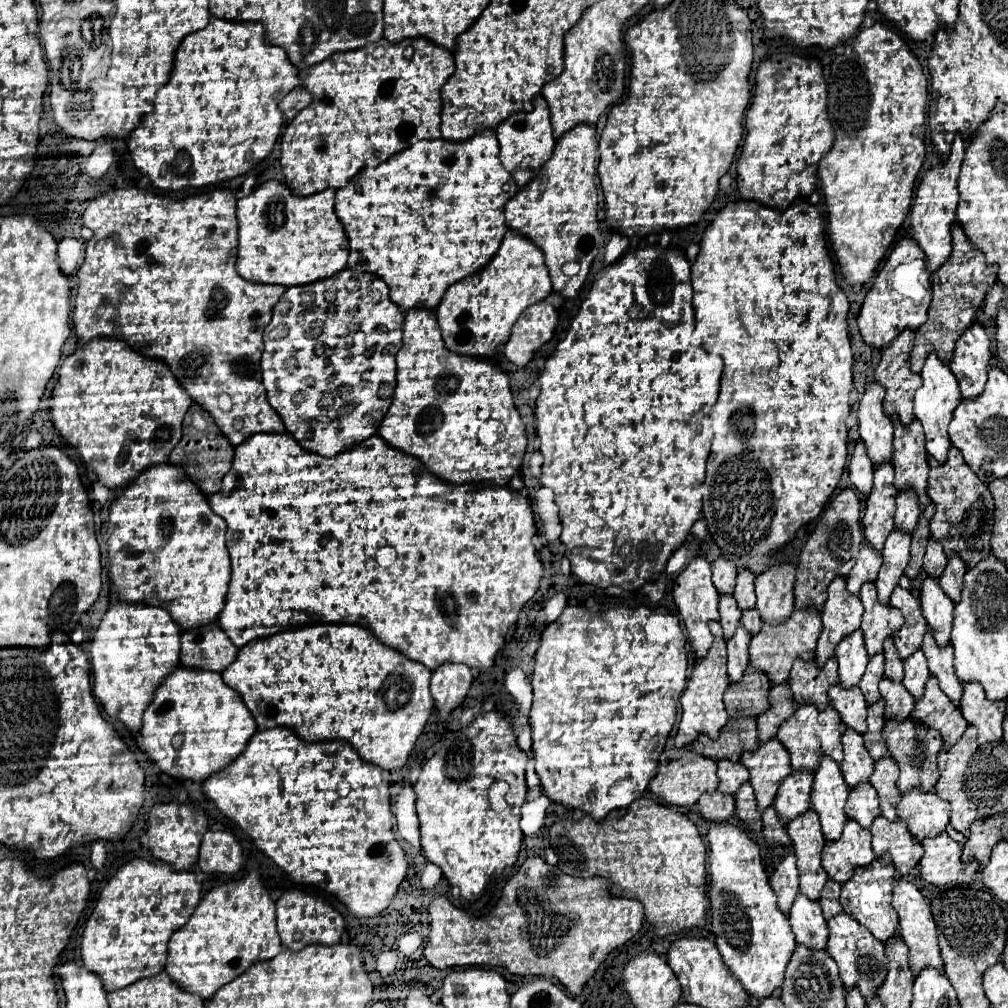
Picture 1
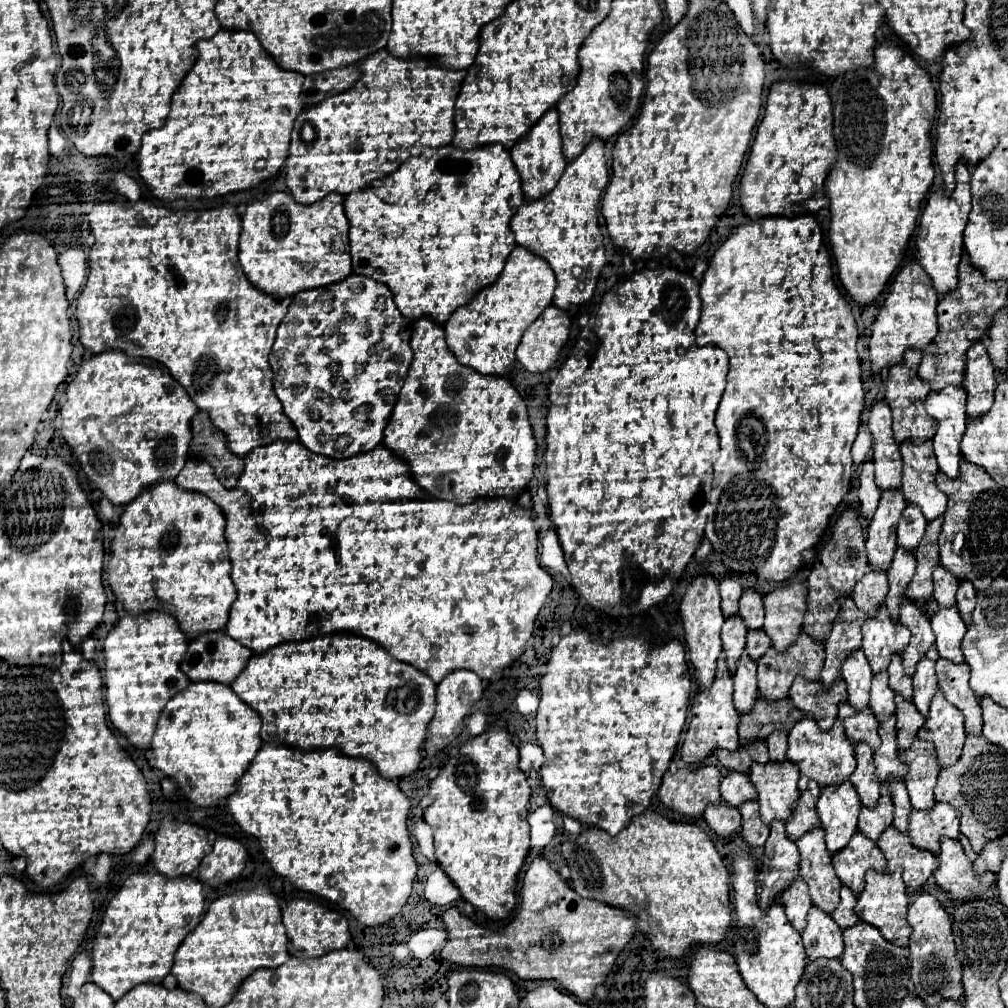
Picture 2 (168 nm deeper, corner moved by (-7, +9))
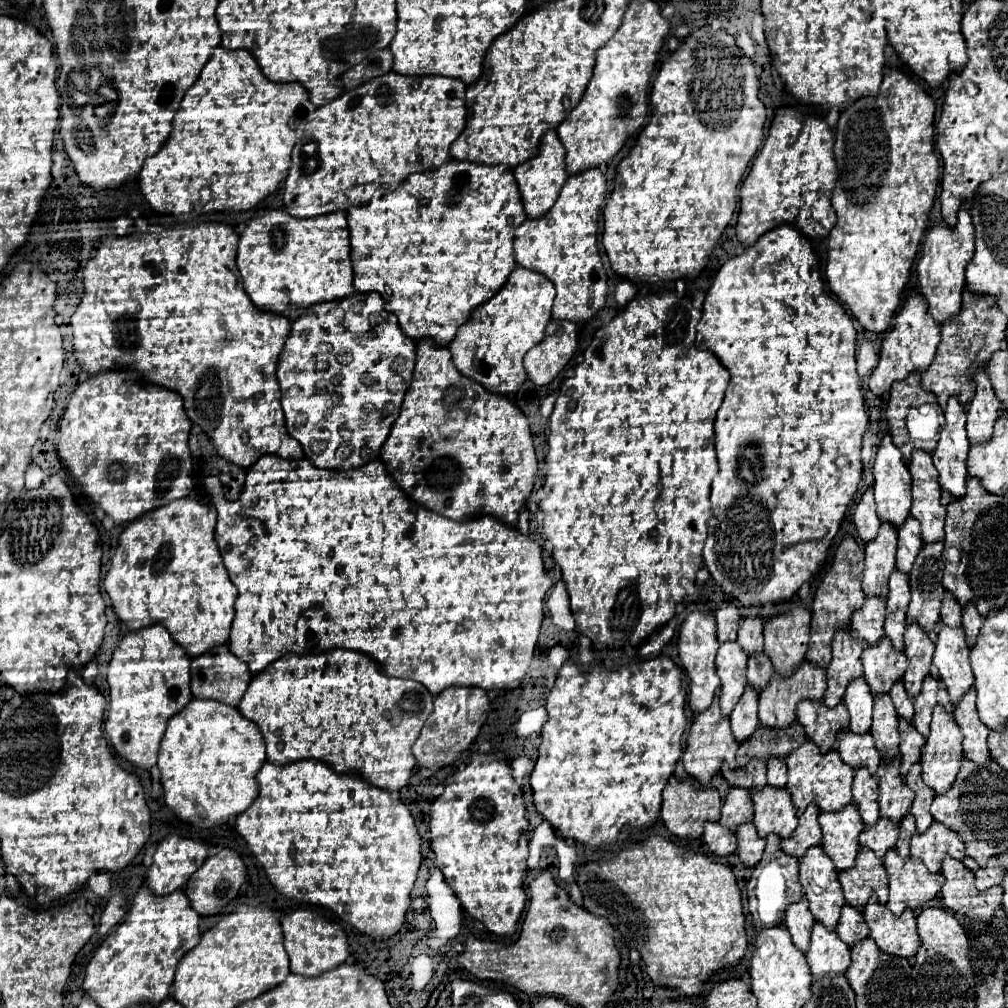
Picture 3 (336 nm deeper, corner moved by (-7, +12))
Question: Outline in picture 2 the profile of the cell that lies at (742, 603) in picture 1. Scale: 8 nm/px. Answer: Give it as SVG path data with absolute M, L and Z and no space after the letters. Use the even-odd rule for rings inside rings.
M746 588L740 598L740 616L744 618L748 628L762 628L764 622L764 606L762 606L762 594L758 594L752 588Z

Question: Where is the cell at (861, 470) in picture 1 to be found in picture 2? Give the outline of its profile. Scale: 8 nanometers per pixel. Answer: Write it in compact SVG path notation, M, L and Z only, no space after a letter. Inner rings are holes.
M870 460L862 464L858 496L860 496L860 514L864 518L872 518L880 500L880 488L874 482L874 464Z

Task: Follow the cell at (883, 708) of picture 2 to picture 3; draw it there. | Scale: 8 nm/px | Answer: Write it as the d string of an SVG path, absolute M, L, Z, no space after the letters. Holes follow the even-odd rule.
M880 695L880 699L874 703L872 737L882 759L890 761L898 755L898 715L890 701L890 695Z

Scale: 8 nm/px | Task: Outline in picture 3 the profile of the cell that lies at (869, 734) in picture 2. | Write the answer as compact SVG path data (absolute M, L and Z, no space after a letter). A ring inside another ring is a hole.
M842 731L838 737L838 753L840 759L852 769L866 767L872 775L876 775L880 765L880 753L874 747L872 735L856 735L852 731Z

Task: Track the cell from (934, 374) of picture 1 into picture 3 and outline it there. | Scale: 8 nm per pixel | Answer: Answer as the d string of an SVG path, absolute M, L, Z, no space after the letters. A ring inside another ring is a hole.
M950 399L946 407L946 425L940 433L936 451L932 453L934 467L938 469L938 483L942 491L948 491L952 497L962 499L966 495L966 459L970 443L966 439L964 423L966 411L958 399Z

